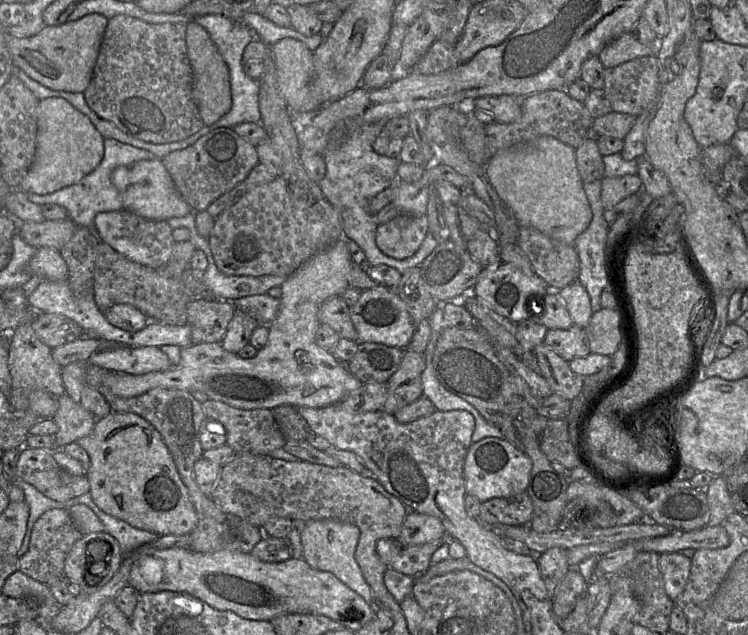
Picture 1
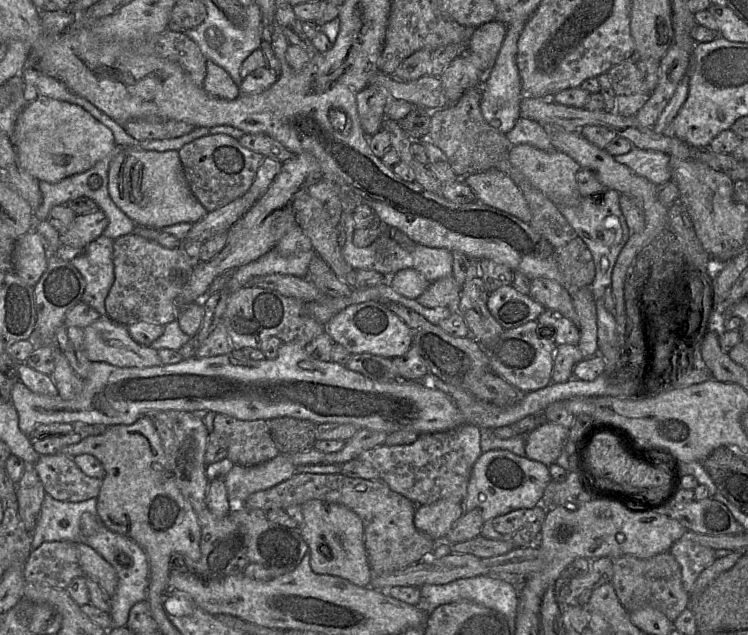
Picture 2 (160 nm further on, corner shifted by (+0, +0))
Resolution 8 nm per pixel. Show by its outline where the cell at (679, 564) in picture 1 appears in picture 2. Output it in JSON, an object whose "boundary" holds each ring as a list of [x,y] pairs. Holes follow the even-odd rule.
{"boundary":[[[680,539],[671,546],[668,552],[680,565],[682,586],[690,595],[692,586],[700,573],[711,566],[717,558],[731,551],[713,550],[693,541]]]}

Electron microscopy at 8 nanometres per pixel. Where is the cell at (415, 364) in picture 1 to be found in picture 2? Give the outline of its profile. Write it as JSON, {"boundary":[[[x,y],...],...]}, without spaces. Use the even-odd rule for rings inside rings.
{"boundary":[[[359,429],[341,450],[327,453],[322,463],[341,464],[356,459],[363,451],[382,445],[387,436],[385,432]]]}

